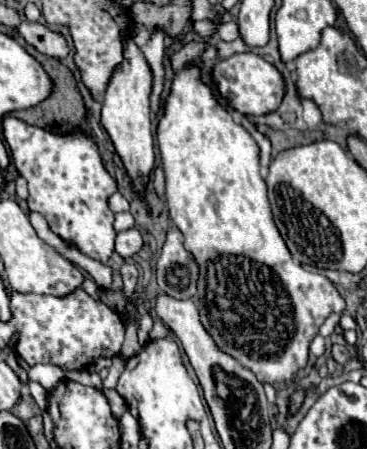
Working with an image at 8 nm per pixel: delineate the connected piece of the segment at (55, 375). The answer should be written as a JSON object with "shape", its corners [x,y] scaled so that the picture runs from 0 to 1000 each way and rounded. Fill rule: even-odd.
{"shape":[[[95,811],[79,820],[79,842],[106,851],[123,869],[139,869],[161,846],[177,846],[177,833],[161,815],[144,811]]]}

